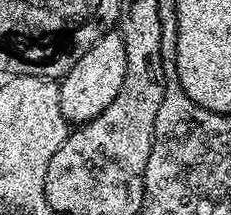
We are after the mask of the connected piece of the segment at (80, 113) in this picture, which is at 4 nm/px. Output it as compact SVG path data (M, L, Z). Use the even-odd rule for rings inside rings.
M115 29L104 33L92 49L72 65L72 69L58 83L60 89L60 109L64 113L67 124L81 125L92 121L112 101L116 101L116 93L120 93L120 85L124 85L124 73L126 72L126 58L124 57L124 41L121 30Z

